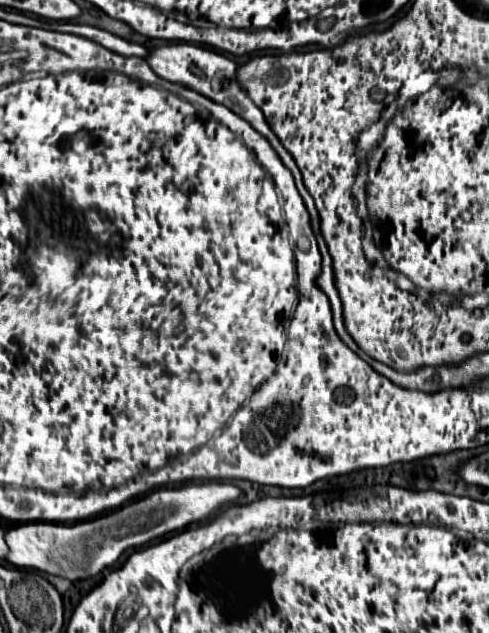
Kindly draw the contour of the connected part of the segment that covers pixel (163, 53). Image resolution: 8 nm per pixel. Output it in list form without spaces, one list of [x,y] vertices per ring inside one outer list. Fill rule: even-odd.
[[[175,43],[175,45],[163,45],[163,47],[153,49],[153,51],[149,53],[147,63],[151,65],[151,69],[153,69],[161,79],[167,79],[167,81],[171,81],[171,83],[179,83],[179,85],[189,87],[189,89],[193,89],[193,91],[197,91],[197,93],[209,97],[209,99],[215,99],[217,103],[229,107],[233,113],[237,113],[239,117],[243,117],[245,121],[249,121],[253,129],[257,129],[261,135],[267,137],[267,141],[269,141],[269,143],[273,145],[273,149],[279,153],[281,161],[295,173],[295,181],[297,181],[299,191],[301,191],[301,195],[303,195],[303,199],[305,199],[305,205],[311,205],[311,207],[313,207],[311,197],[309,197],[307,189],[303,187],[303,179],[301,179],[301,175],[297,173],[297,165],[295,165],[293,157],[291,157],[289,151],[281,145],[279,137],[271,131],[271,127],[267,125],[267,121],[265,121],[261,109],[257,109],[257,107],[251,103],[249,95],[247,95],[245,89],[239,85],[239,81],[237,81],[237,63],[235,63],[235,61],[227,59],[227,57],[221,55],[221,53],[203,49],[203,47],[199,47],[199,45]],[[213,87],[215,87],[215,89],[213,89]]]

